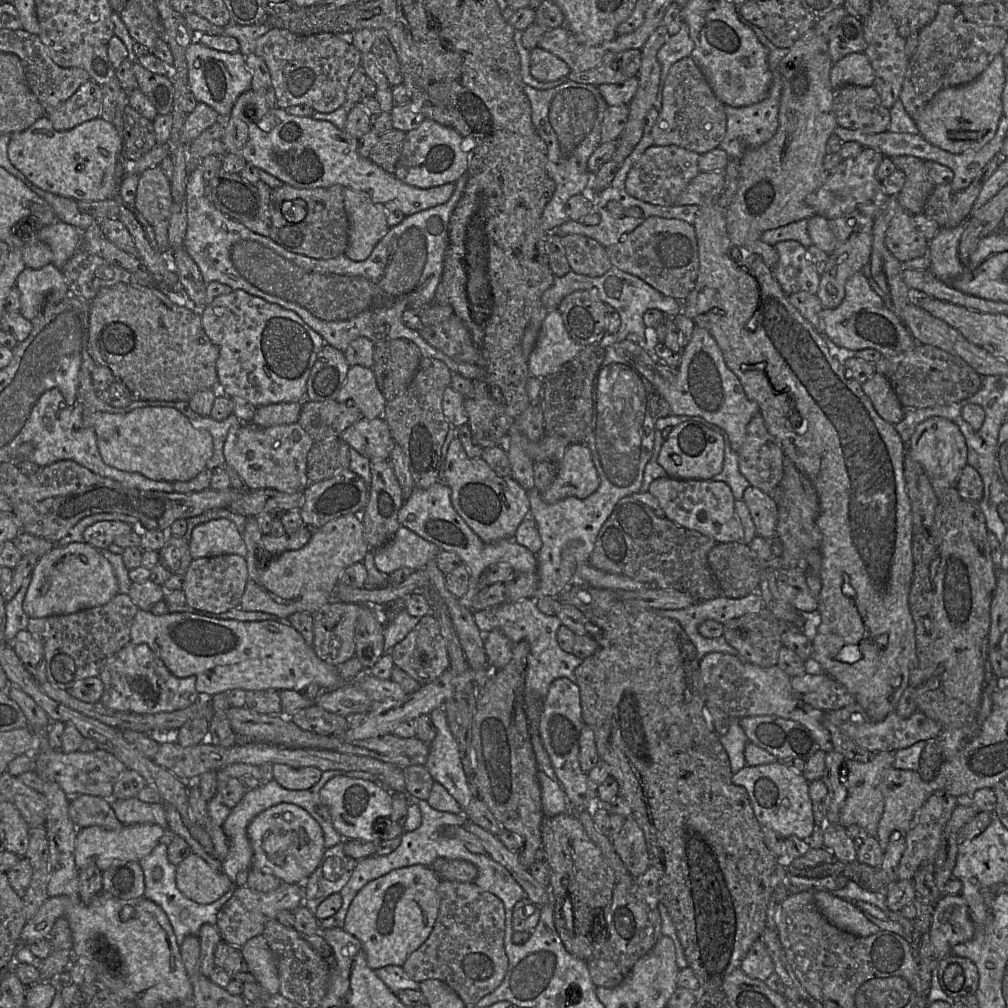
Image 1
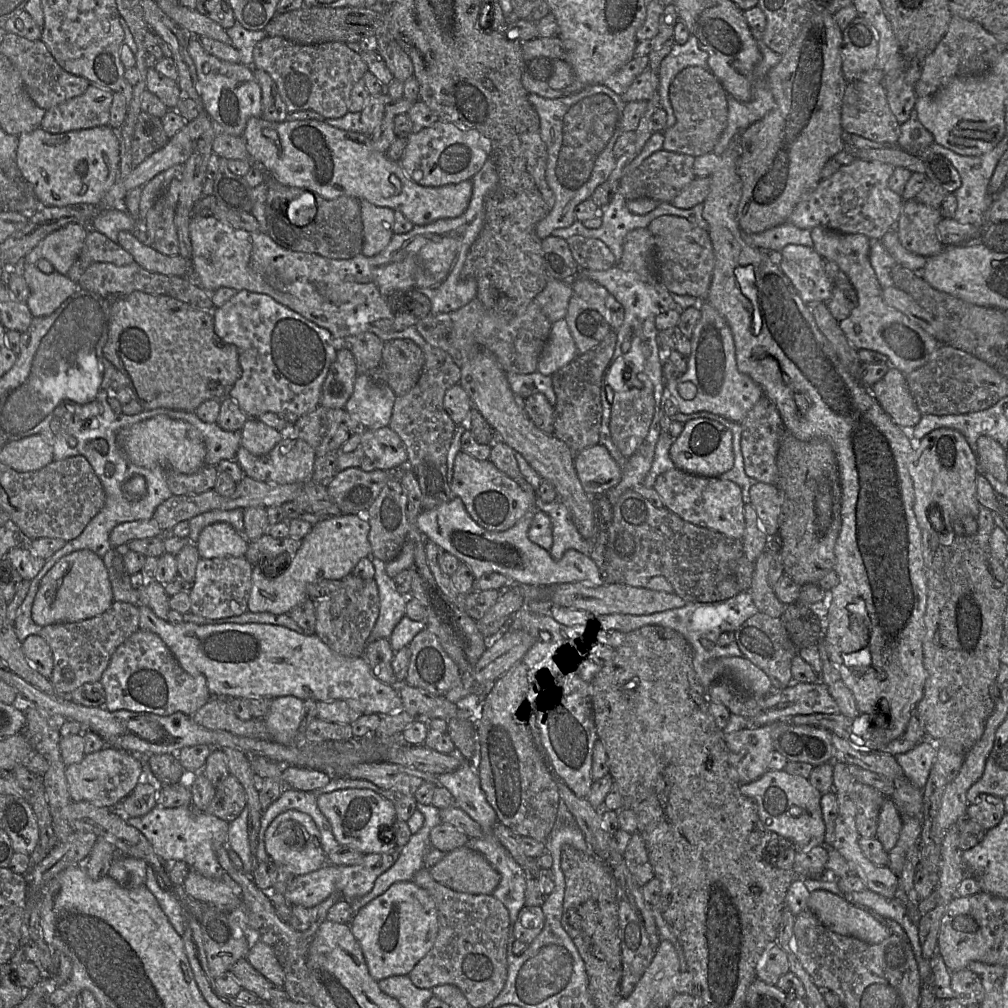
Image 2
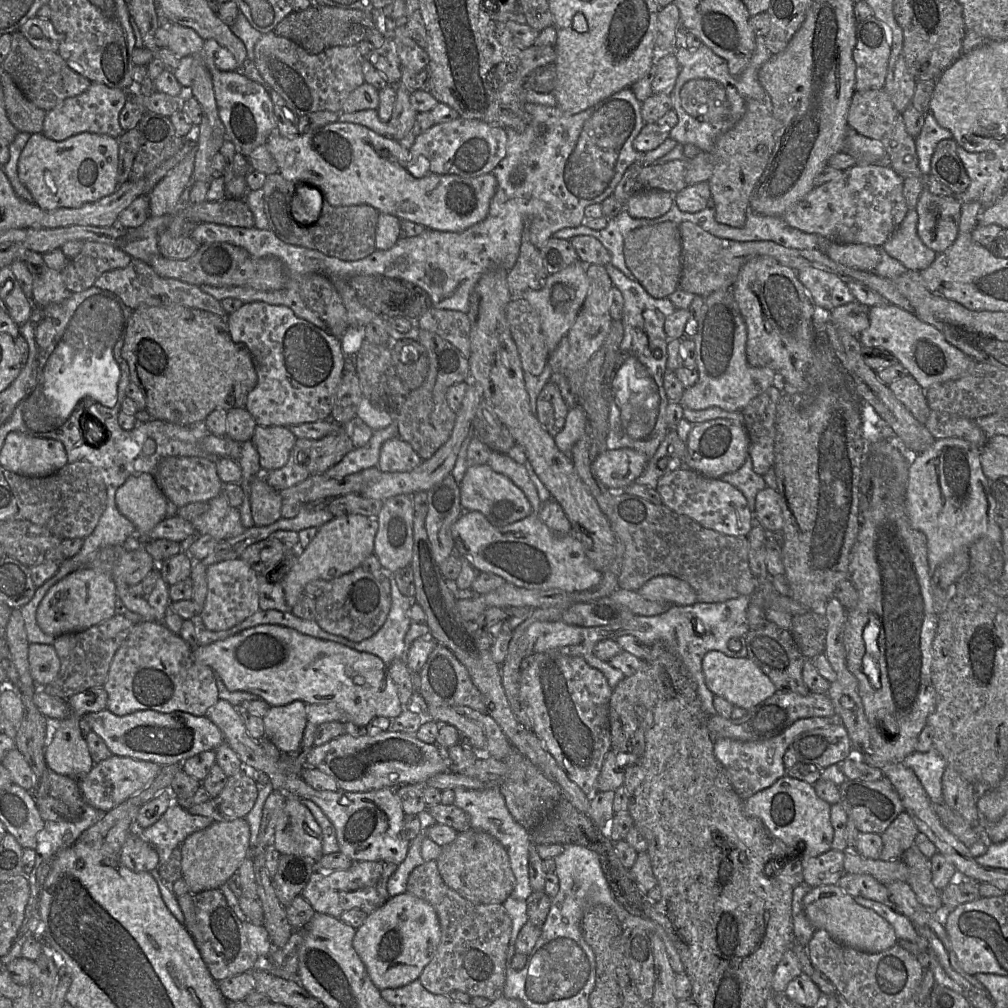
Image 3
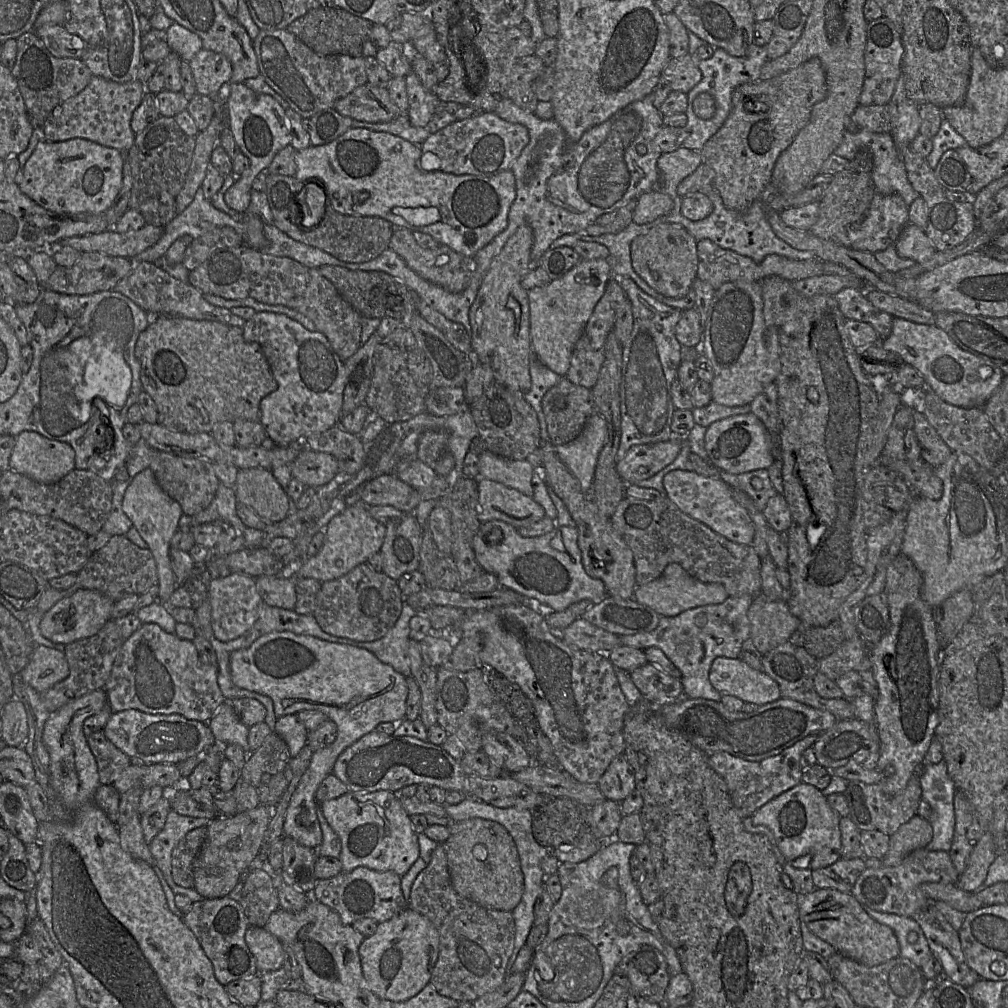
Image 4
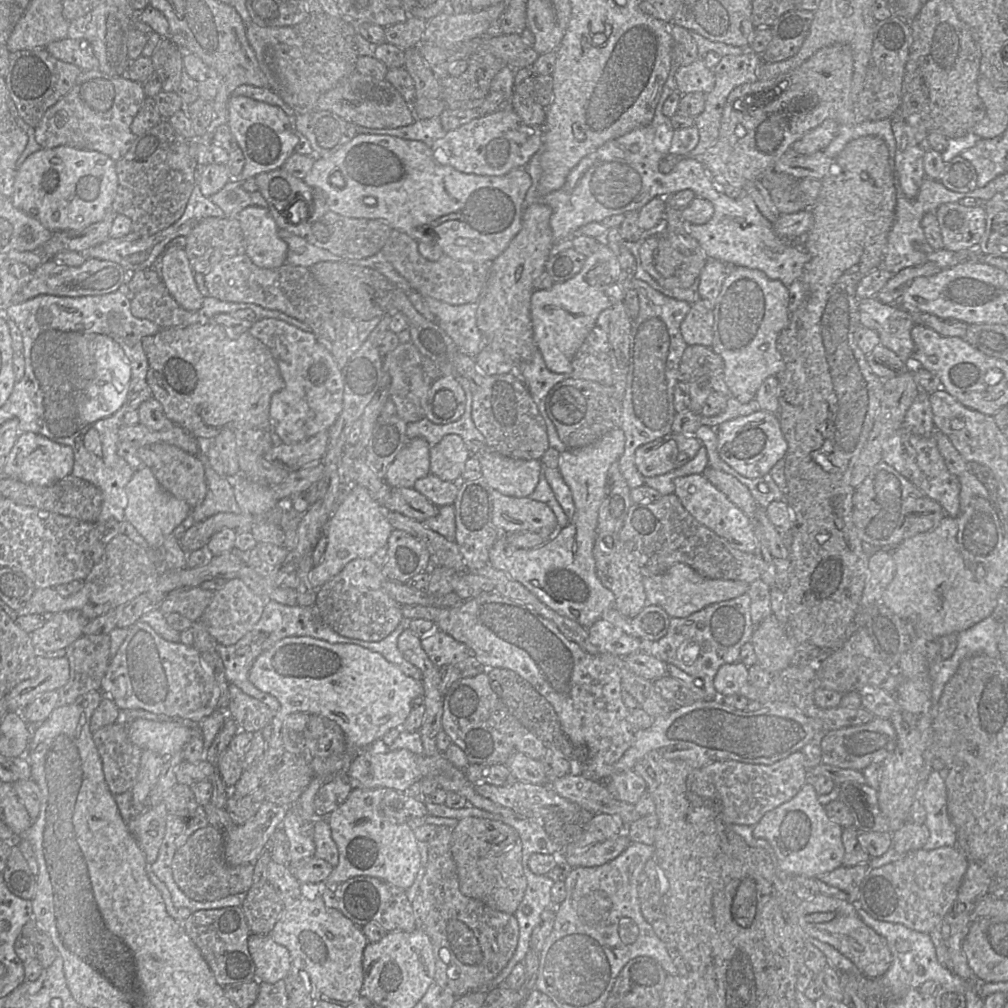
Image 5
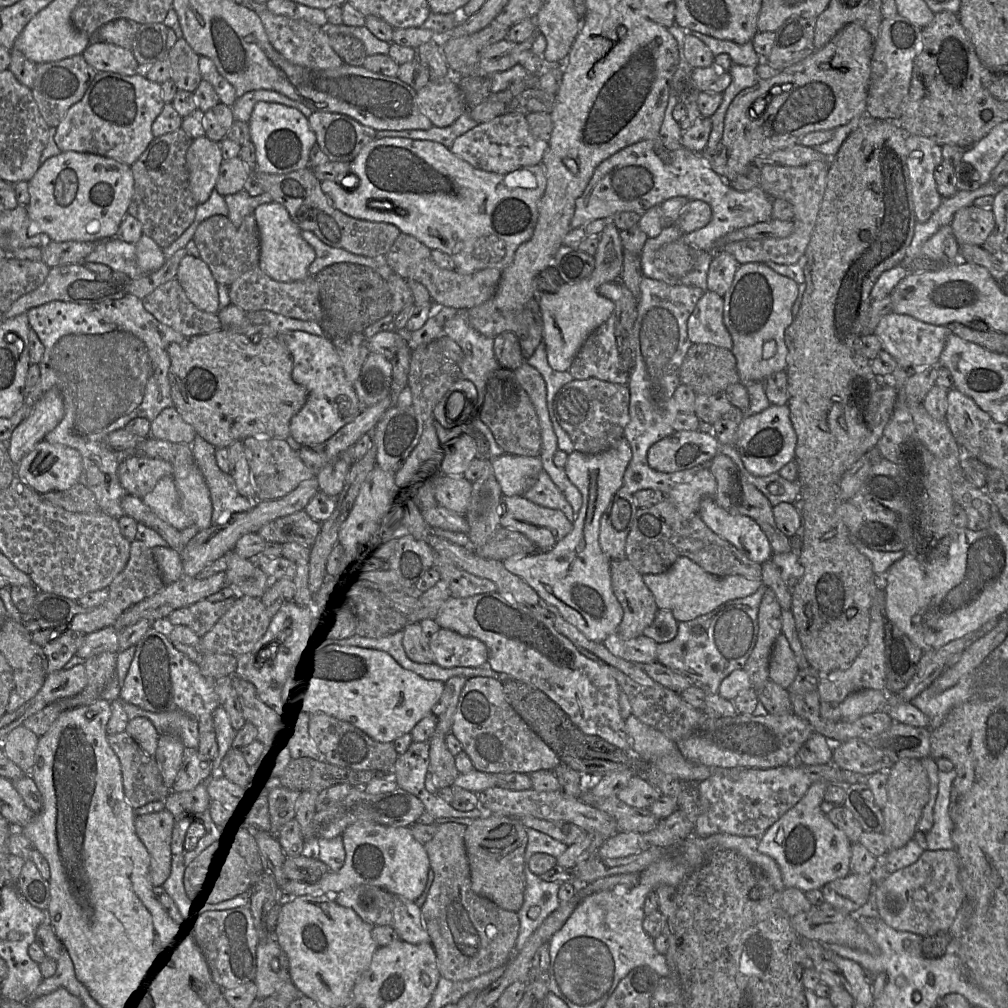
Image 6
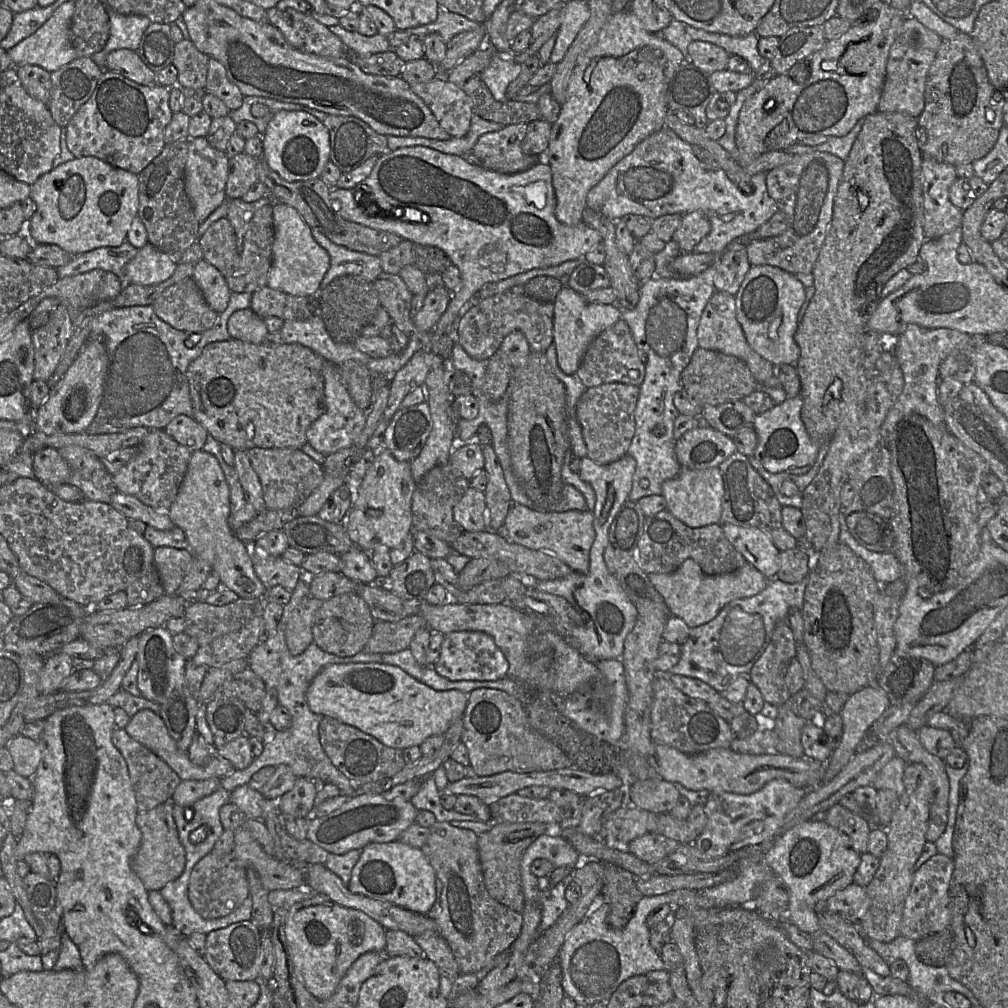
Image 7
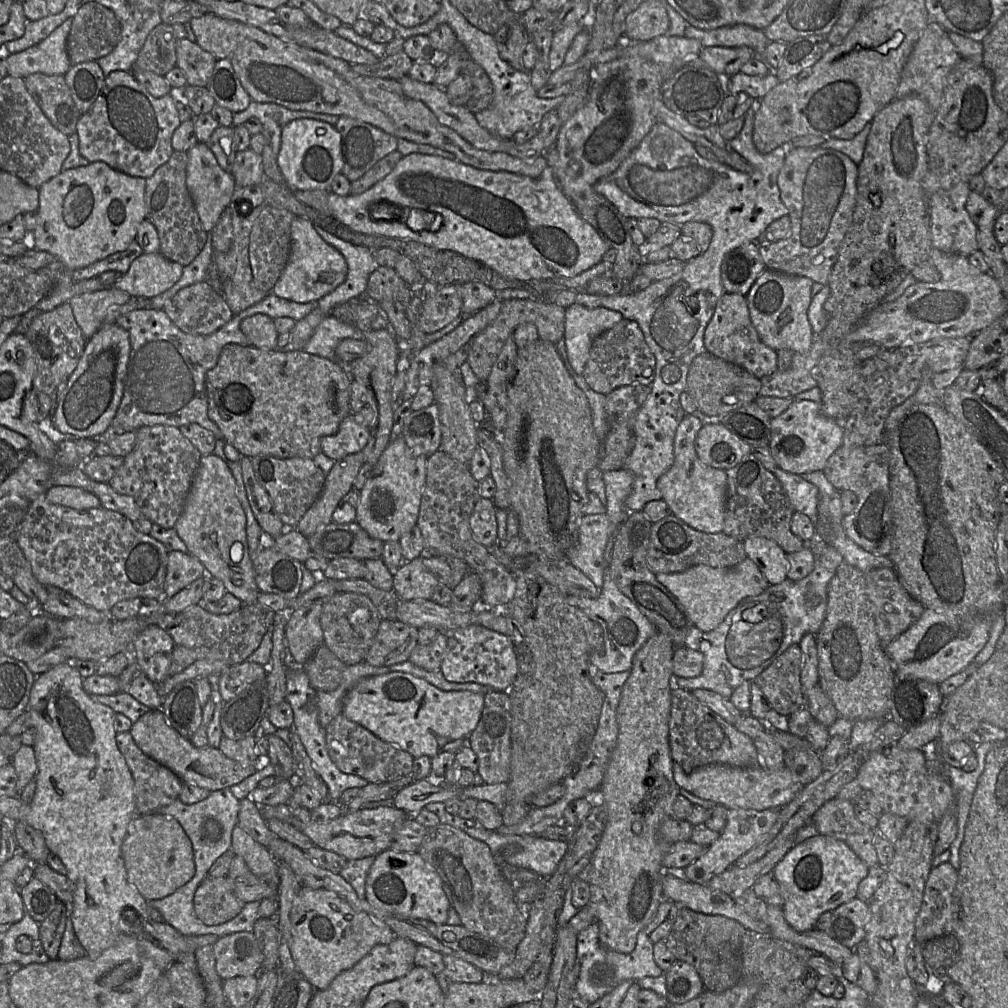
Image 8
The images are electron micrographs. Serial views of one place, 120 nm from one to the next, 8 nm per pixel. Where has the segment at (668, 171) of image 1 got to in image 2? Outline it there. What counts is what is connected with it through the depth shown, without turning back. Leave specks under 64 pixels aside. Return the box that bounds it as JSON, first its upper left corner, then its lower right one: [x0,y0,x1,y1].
[619,149,695,202]

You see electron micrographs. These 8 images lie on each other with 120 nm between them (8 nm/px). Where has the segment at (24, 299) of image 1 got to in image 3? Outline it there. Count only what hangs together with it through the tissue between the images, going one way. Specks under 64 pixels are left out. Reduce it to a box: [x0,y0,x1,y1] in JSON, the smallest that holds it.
[25,250,72,307]

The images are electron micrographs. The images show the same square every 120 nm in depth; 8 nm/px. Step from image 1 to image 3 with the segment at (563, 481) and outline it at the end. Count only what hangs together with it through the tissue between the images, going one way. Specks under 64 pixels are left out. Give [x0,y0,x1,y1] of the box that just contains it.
[592,448,649,491]

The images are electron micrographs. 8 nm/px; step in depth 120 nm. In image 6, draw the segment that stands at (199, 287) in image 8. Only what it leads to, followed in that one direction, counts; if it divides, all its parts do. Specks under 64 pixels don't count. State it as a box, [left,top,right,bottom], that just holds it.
[142,279,223,338]

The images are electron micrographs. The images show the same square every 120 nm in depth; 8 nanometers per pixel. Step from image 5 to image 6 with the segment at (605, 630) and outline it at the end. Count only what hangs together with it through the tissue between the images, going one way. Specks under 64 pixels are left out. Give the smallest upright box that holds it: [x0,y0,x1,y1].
[602,632,658,666]

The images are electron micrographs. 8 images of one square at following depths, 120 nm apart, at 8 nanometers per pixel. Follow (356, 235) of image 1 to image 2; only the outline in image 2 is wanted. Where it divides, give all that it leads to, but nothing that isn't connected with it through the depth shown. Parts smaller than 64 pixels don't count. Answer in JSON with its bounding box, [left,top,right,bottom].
[359,200,394,257]

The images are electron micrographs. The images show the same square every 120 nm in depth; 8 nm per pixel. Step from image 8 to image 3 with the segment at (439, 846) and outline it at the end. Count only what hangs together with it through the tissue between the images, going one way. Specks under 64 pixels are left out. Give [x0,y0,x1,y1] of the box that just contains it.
[407,860,512,1002]

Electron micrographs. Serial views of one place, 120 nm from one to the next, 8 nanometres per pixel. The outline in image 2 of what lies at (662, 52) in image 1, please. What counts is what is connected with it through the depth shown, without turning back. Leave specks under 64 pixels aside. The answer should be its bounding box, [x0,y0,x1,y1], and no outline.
[659,35,708,127]

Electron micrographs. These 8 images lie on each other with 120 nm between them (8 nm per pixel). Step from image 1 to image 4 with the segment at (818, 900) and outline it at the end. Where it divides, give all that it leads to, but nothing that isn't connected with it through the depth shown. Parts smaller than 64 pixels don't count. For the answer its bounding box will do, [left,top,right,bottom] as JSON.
[800,888,900,966]

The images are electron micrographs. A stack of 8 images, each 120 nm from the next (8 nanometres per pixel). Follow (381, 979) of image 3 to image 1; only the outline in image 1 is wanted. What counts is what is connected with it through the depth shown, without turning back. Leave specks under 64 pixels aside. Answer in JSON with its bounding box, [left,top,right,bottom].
[343,864,440,970]

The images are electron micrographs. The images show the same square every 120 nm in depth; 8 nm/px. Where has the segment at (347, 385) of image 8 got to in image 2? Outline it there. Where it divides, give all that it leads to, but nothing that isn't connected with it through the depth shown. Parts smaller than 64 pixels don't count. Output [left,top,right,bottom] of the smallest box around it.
[103,291,242,412]

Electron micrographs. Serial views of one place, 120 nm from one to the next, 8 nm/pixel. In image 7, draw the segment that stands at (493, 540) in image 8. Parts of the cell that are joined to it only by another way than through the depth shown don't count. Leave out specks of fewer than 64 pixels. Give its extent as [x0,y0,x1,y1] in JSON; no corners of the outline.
[453,487,488,531]

